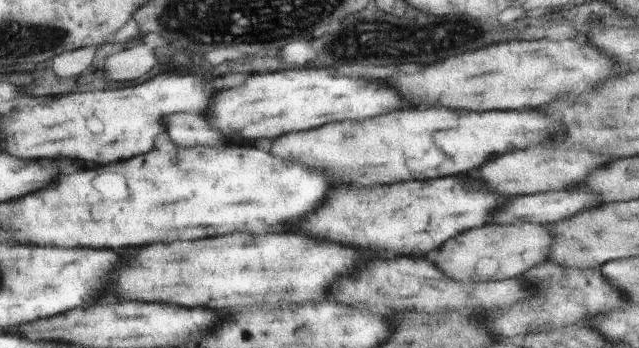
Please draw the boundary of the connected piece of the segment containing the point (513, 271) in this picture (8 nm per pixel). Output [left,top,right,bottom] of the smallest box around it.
[432,225,550,281]

